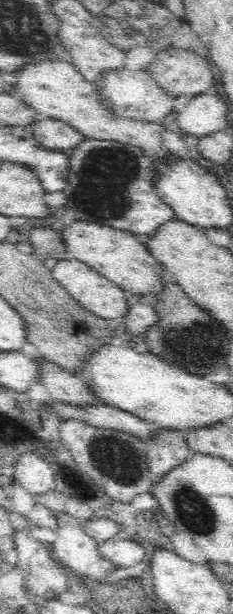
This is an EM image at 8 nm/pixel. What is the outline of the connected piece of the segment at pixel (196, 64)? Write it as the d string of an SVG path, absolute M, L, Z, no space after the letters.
M177 48L160 51L146 71L174 100L182 96L193 99L214 89L214 69L209 59L190 51Z

